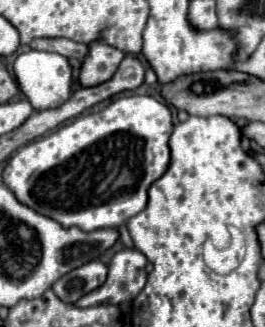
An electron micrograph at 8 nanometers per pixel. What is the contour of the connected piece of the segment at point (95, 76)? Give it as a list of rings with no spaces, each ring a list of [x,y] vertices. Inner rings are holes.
[[[103,41],[89,43],[89,57],[85,57],[79,69],[79,85],[89,87],[109,81],[123,57],[125,53],[113,45],[107,45]]]

